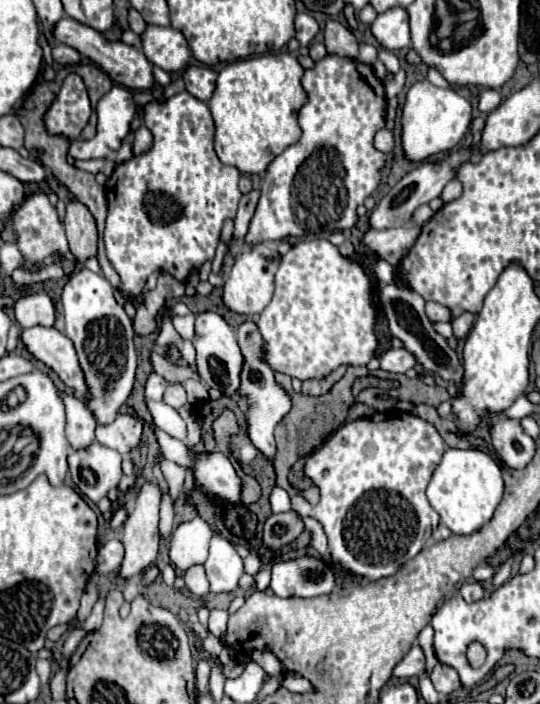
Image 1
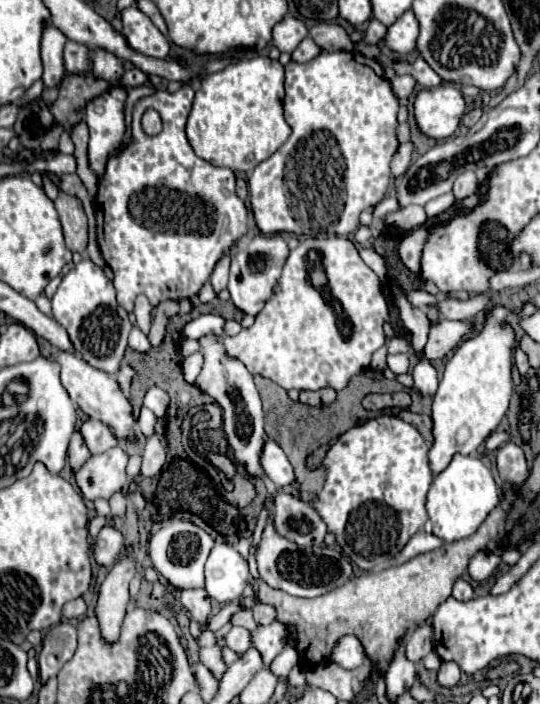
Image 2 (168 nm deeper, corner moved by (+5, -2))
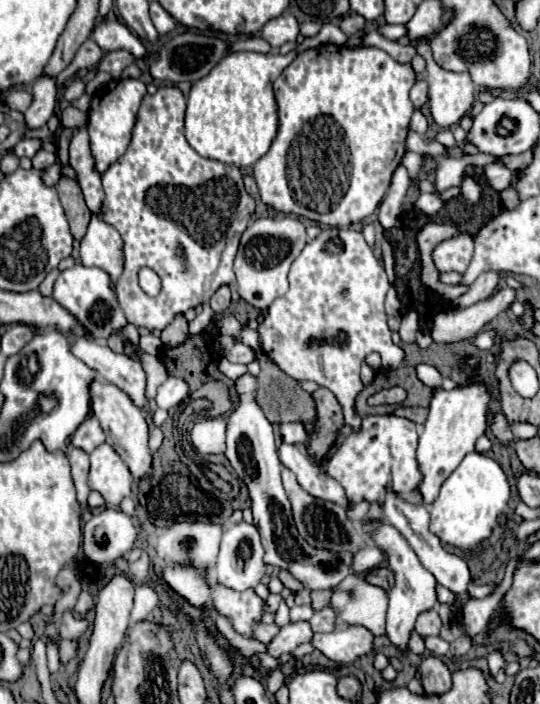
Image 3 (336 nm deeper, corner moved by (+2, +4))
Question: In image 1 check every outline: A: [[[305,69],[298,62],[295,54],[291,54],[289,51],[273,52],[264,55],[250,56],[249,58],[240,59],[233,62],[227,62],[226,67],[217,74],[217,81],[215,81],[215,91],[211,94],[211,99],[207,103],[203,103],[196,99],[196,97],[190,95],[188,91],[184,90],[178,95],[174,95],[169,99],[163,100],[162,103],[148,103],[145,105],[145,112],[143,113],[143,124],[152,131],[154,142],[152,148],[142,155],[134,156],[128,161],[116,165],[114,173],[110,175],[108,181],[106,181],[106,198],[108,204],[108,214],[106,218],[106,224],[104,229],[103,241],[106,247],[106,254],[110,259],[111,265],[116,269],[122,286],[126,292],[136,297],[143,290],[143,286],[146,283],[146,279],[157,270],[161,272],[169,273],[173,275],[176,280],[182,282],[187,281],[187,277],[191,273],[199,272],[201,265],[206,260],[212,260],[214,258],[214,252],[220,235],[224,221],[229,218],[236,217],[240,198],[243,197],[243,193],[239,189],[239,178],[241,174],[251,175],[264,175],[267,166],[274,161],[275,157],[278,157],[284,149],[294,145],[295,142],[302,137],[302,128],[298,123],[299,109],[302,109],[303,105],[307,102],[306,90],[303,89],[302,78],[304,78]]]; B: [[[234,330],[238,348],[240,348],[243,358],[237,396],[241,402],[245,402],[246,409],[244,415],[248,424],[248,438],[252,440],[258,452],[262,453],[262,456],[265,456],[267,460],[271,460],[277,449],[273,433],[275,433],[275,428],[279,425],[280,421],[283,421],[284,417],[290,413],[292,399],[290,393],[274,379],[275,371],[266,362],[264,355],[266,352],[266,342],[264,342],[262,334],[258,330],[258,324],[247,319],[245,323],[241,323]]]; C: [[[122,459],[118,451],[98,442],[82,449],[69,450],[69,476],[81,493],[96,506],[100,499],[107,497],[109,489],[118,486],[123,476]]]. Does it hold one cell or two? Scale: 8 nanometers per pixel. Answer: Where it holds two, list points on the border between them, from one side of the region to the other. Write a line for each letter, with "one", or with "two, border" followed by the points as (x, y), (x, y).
A: two, border (206, 104), (214, 123), (214, 152), (225, 164), (234, 166), (241, 173)
B: one
C: one

